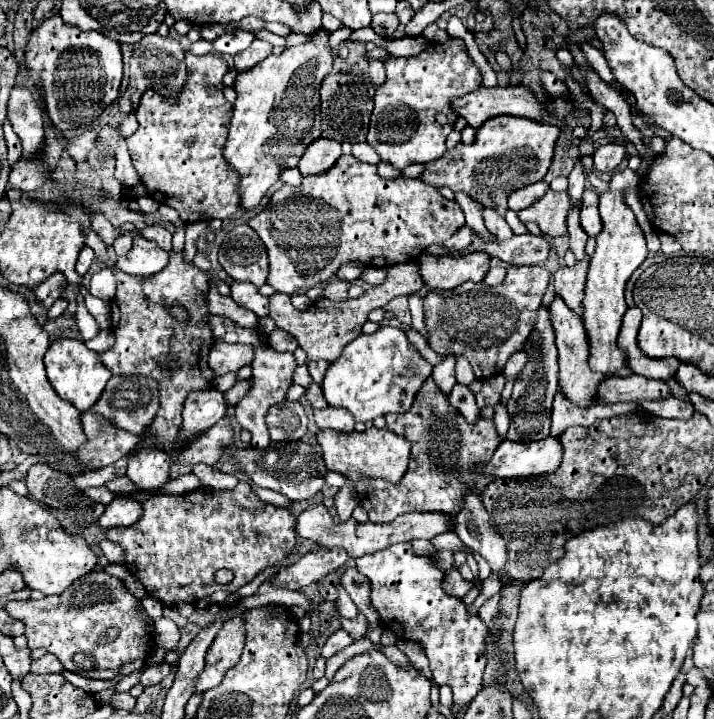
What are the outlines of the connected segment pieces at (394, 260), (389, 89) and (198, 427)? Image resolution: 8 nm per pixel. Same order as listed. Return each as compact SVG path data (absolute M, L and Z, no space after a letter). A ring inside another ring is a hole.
M342 154L332 170L326 170L324 174L302 176L300 186L284 184L272 194L268 206L260 214L250 218L248 224L258 232L268 250L268 284L274 286L276 292L294 294L308 286L330 280L330 276L334 276L334 272L346 262L388 268L400 262L416 260L426 246L448 240L464 224L464 212L456 200L440 196L432 186L420 180L386 180L378 176L376 166L358 162L354 156Z
M450 38L442 44L428 44L416 56L384 58L386 82L374 96L368 144L384 162L402 170L408 164L426 164L446 152L446 138L454 130L458 114L452 110L452 98L462 98L482 86L480 68L468 54L462 38Z
M216 388L192 392L184 404L184 422L180 430L180 440L202 434L212 424L216 424L226 414L226 410L228 404L224 392L218 392Z

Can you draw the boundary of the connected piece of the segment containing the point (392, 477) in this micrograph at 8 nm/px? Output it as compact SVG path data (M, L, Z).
M372 426L372 428L366 428L364 432L354 430L348 434L340 434L340 430L318 430L316 440L322 448L322 458L326 462L326 468L332 472L340 472L354 482L358 482L366 476L398 482L408 468L410 442L402 436L392 434L386 428L380 430L380 428Z

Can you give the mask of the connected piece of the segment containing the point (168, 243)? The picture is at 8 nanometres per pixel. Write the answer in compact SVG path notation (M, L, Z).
M152 224L152 226L146 226L142 230L142 236L148 238L148 240L154 240L158 246L162 246L166 252L172 250L172 234L164 228L164 226L158 226L158 224Z

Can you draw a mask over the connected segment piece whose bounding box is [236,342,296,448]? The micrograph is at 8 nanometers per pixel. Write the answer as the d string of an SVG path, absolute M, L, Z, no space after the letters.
M266 342L256 346L256 354L252 360L252 378L254 384L250 388L250 394L246 394L238 404L236 404L236 422L252 434L252 446L254 448L266 448L270 444L270 434L268 426L264 422L264 414L276 404L286 400L286 392L292 386L292 376L296 370L296 358L290 352L276 352L272 350Z

